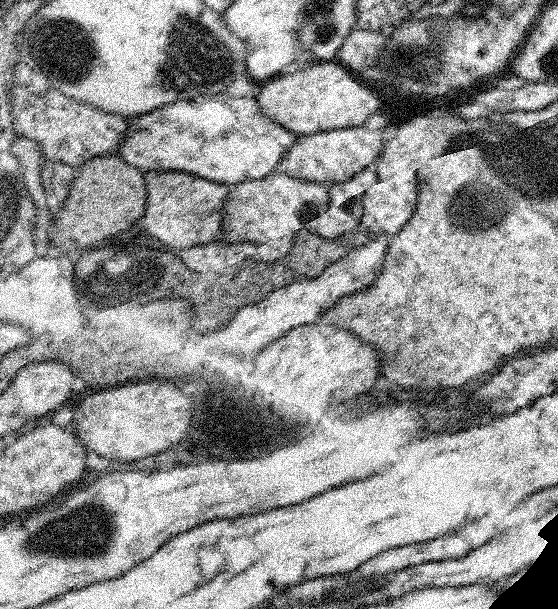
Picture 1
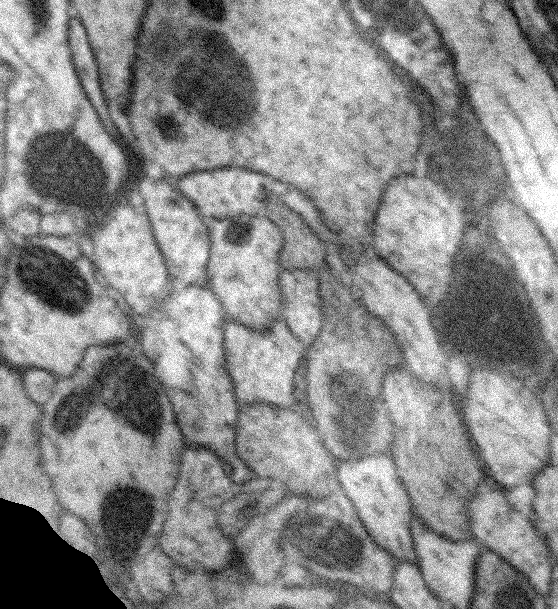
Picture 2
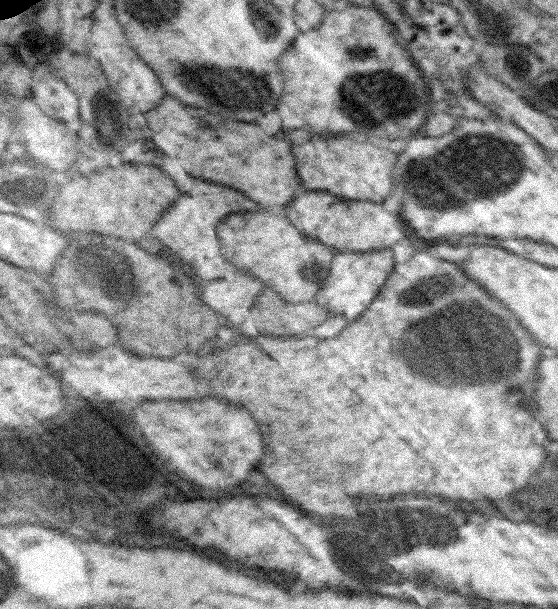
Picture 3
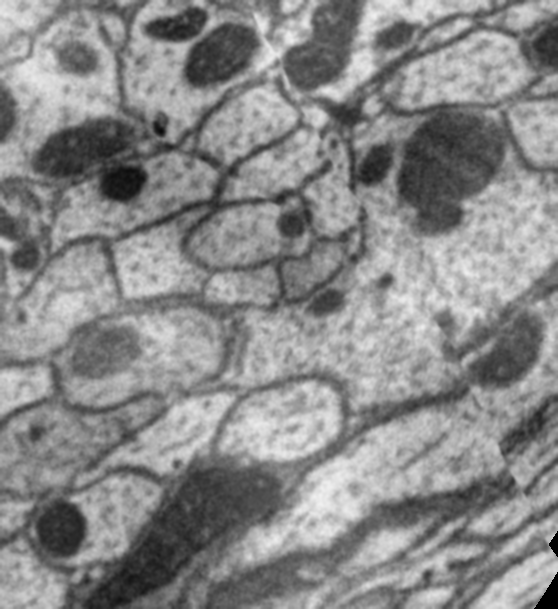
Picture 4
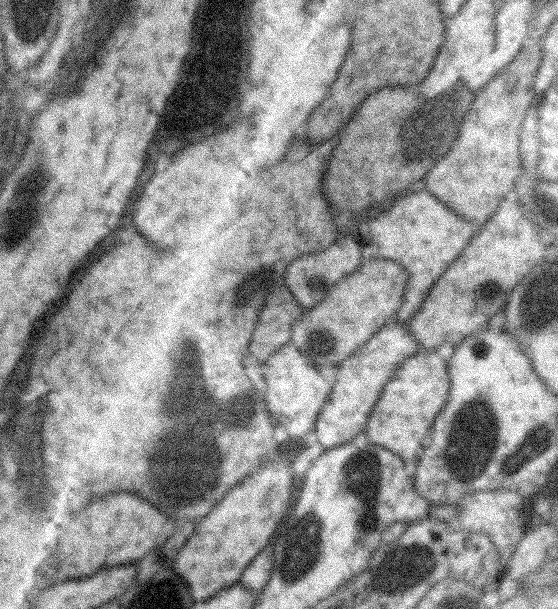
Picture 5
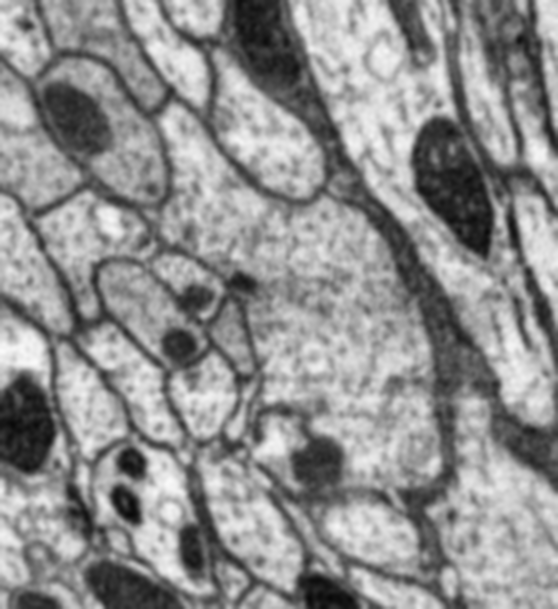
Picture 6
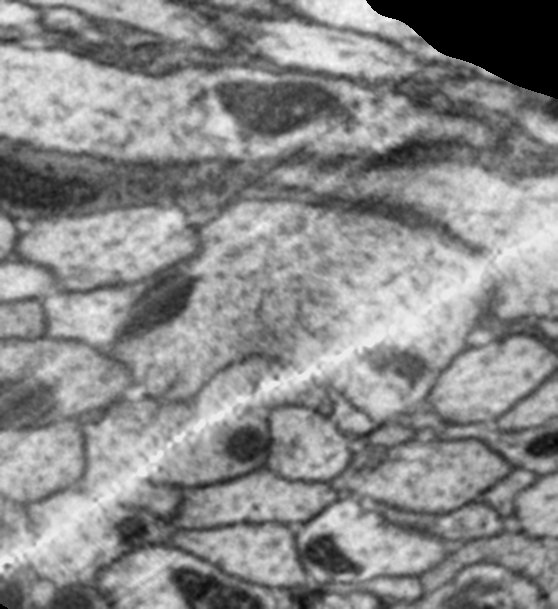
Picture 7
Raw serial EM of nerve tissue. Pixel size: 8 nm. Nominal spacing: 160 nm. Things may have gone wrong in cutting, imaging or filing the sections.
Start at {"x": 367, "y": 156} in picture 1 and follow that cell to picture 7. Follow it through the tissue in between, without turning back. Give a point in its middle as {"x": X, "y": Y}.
{"x": 261, "y": 496}

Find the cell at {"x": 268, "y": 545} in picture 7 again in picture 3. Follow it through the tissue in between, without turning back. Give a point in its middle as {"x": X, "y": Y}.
{"x": 351, "y": 170}

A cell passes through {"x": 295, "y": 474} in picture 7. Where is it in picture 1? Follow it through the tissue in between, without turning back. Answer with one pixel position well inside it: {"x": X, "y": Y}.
{"x": 390, "y": 200}

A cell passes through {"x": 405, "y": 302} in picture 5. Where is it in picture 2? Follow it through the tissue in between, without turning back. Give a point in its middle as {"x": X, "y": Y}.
{"x": 261, "y": 364}

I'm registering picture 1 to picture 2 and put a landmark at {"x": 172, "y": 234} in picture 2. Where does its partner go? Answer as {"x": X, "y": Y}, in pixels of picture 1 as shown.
{"x": 312, "y": 143}

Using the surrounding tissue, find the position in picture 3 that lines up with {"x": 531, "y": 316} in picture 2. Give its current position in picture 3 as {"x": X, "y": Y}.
{"x": 93, "y": 488}

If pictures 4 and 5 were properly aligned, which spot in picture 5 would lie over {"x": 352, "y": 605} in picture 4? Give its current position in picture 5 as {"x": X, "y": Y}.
{"x": 22, "y": 87}

